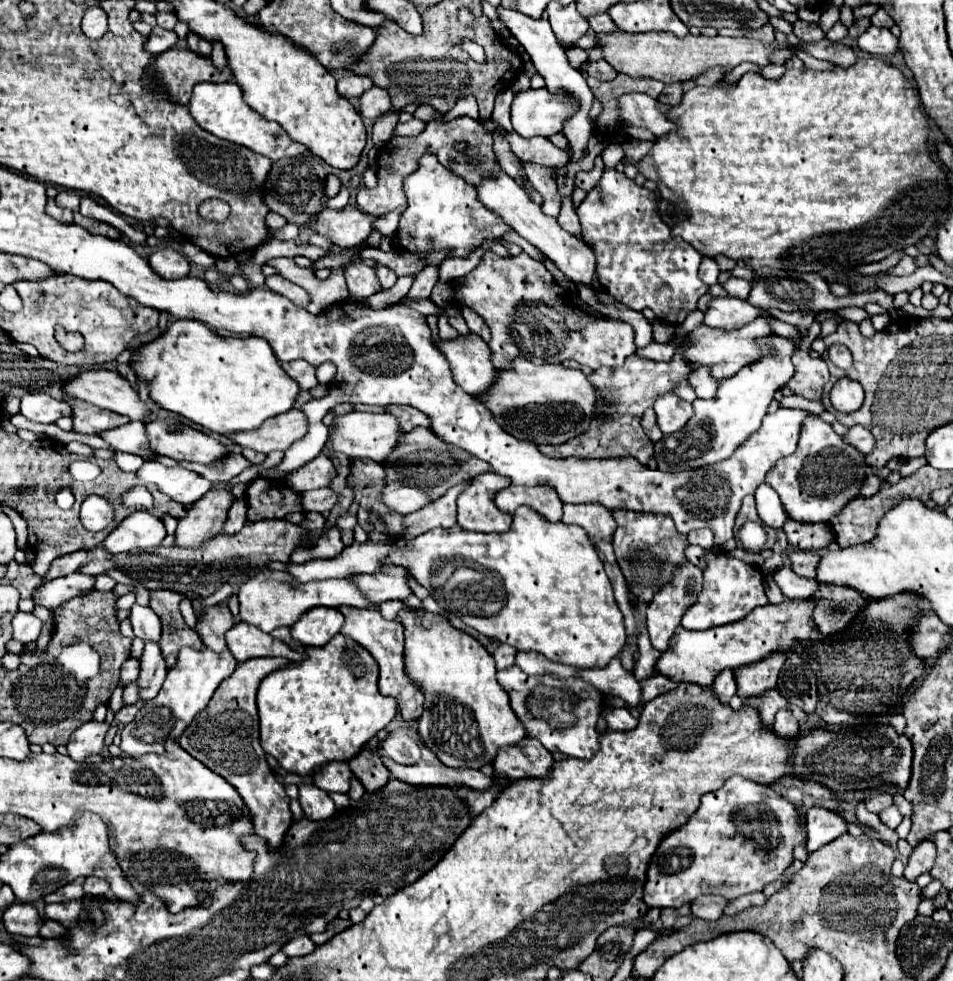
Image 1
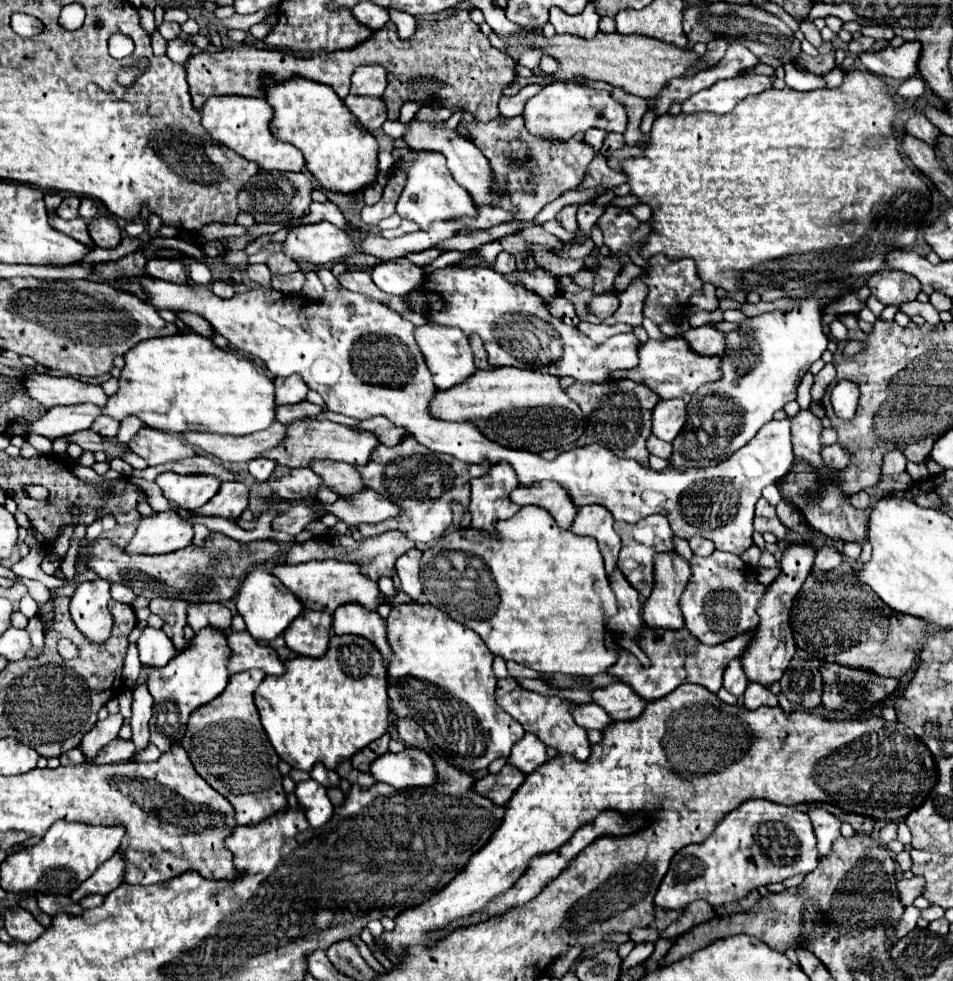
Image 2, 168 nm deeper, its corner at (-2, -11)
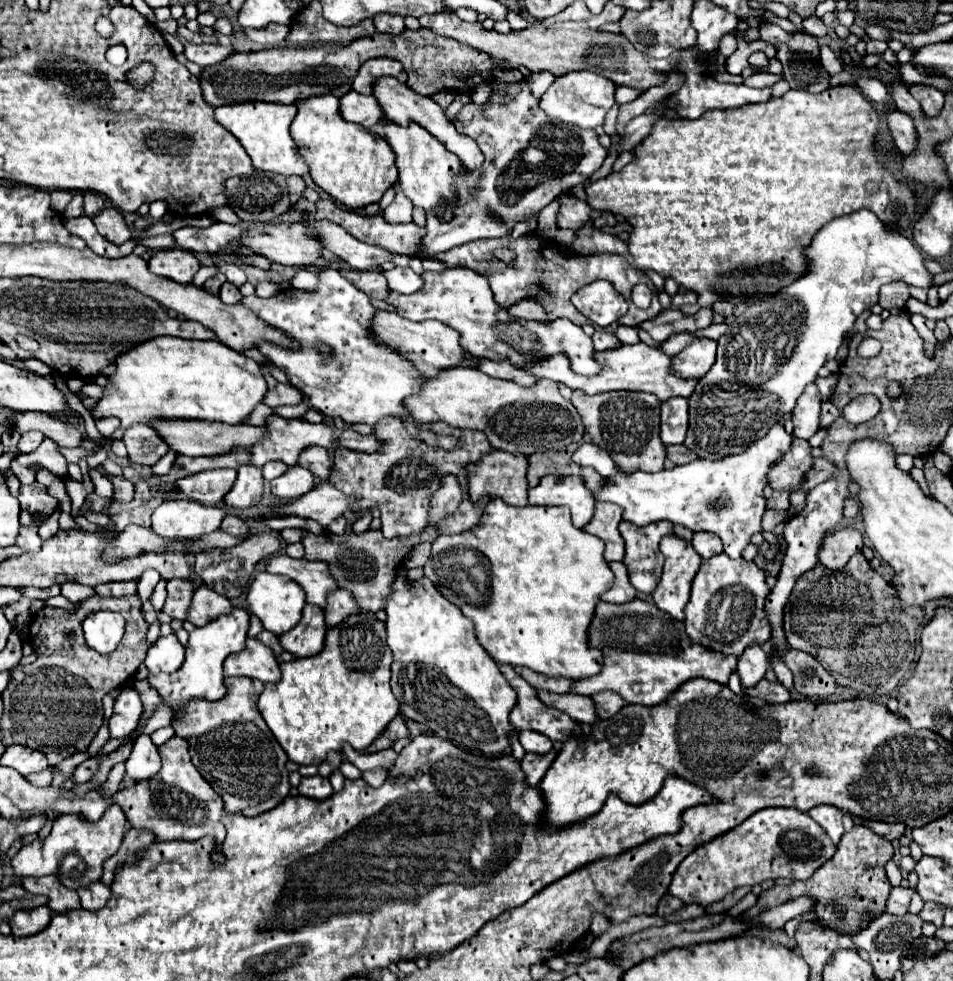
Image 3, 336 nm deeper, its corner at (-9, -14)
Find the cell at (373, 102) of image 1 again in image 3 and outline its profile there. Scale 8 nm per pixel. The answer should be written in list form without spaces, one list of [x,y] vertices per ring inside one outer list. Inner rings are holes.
[[[351,90],[347,96],[339,98],[339,106],[341,106],[343,118],[347,118],[349,122],[359,124],[363,128],[371,128],[385,118],[379,102],[373,96],[363,96],[355,90]]]

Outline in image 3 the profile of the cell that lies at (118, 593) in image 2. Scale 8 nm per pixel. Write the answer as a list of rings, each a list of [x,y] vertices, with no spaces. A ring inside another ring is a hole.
[[[147,570],[139,578],[139,582],[137,582],[137,596],[141,598],[141,602],[147,602],[149,600],[149,596],[151,596],[151,592],[153,592],[153,588],[155,588],[155,584],[159,580],[161,580],[161,576],[157,572],[151,572],[151,570]]]

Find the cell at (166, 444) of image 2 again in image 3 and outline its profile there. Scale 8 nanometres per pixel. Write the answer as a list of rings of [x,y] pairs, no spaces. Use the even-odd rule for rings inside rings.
[[[133,424],[125,432],[123,442],[127,446],[127,454],[131,462],[143,466],[157,464],[157,460],[169,452],[167,442],[157,434],[153,426],[147,424]]]

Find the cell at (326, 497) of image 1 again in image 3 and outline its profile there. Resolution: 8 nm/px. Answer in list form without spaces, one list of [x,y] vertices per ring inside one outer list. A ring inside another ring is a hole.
[[[265,530],[261,534],[253,534],[253,536],[245,538],[241,544],[237,544],[233,548],[227,548],[227,550],[213,548],[213,550],[199,552],[193,568],[195,568],[195,572],[199,574],[199,578],[203,580],[205,586],[213,588],[215,592],[219,592],[219,594],[223,594],[227,598],[235,598],[235,596],[243,594],[243,590],[245,590],[245,586],[247,586],[247,582],[249,582],[249,578],[253,574],[255,564],[261,558],[265,558],[265,556],[269,556],[273,552],[279,552],[283,548],[283,544],[285,544],[285,540],[281,538],[281,532]]]

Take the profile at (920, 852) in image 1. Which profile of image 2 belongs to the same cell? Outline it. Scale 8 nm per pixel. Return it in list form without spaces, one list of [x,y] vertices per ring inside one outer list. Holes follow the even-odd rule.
[[[912,877],[912,879],[900,879],[898,883],[896,883],[896,889],[898,889],[898,893],[900,893],[900,901],[902,901],[902,905],[912,905],[912,901],[922,893],[922,889],[924,889],[924,879],[920,879],[920,877]]]

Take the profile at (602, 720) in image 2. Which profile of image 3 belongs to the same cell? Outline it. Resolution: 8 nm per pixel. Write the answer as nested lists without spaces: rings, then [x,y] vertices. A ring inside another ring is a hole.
[[[537,692],[539,698],[545,704],[551,704],[553,708],[559,708],[567,712],[573,720],[579,720],[581,724],[595,724],[599,720],[599,714],[595,710],[595,702],[589,696],[581,694],[553,694],[553,692]]]

